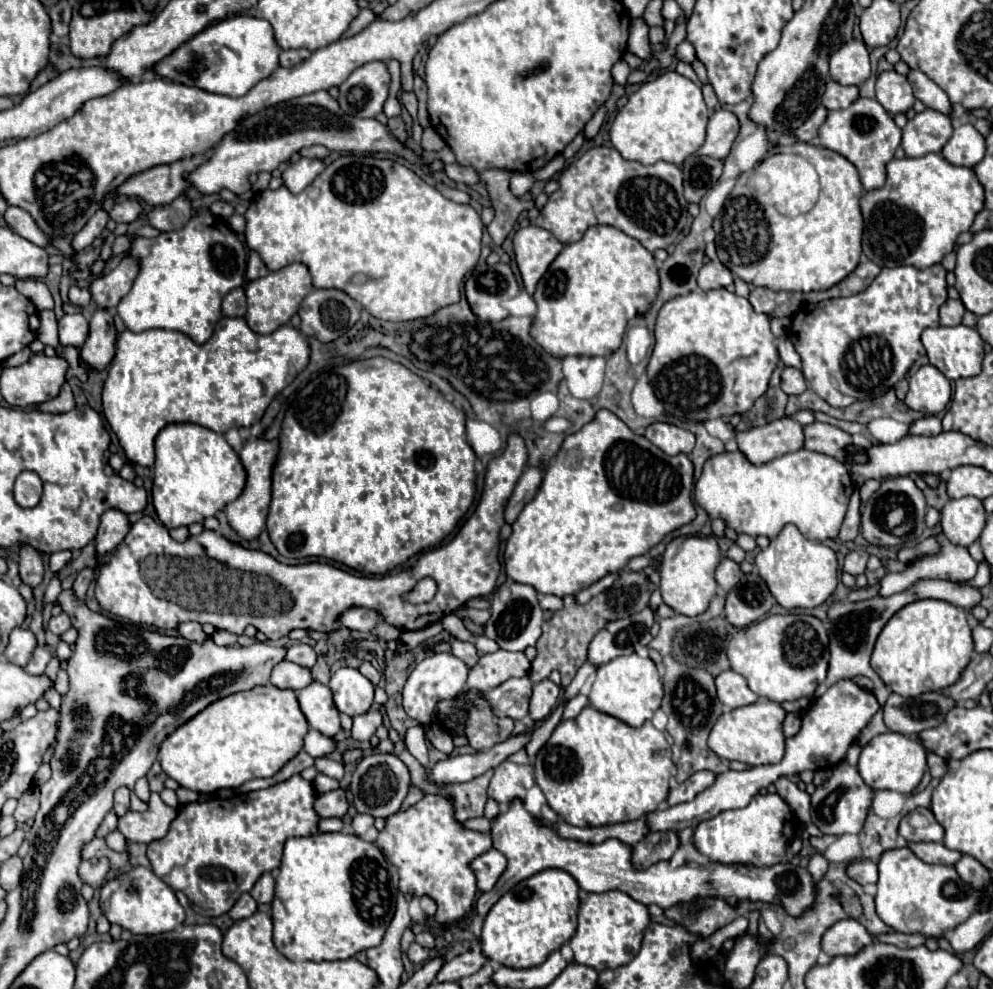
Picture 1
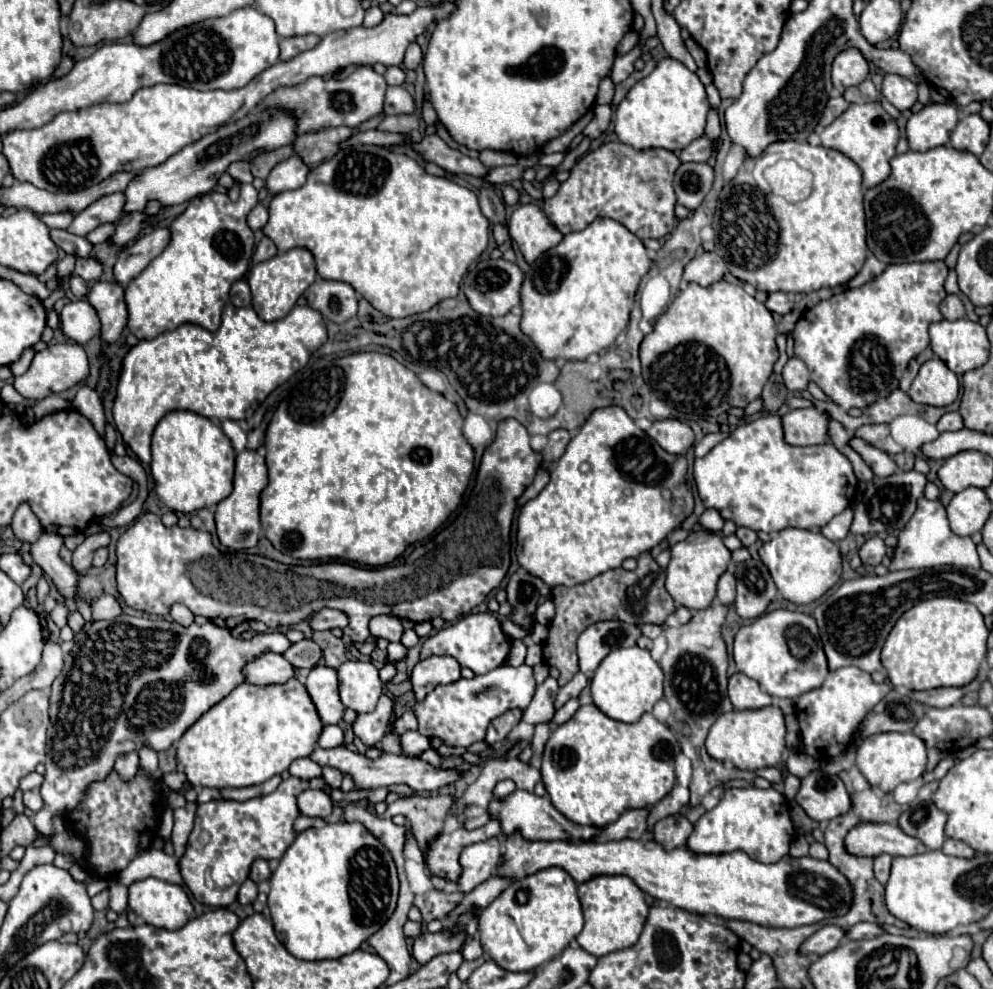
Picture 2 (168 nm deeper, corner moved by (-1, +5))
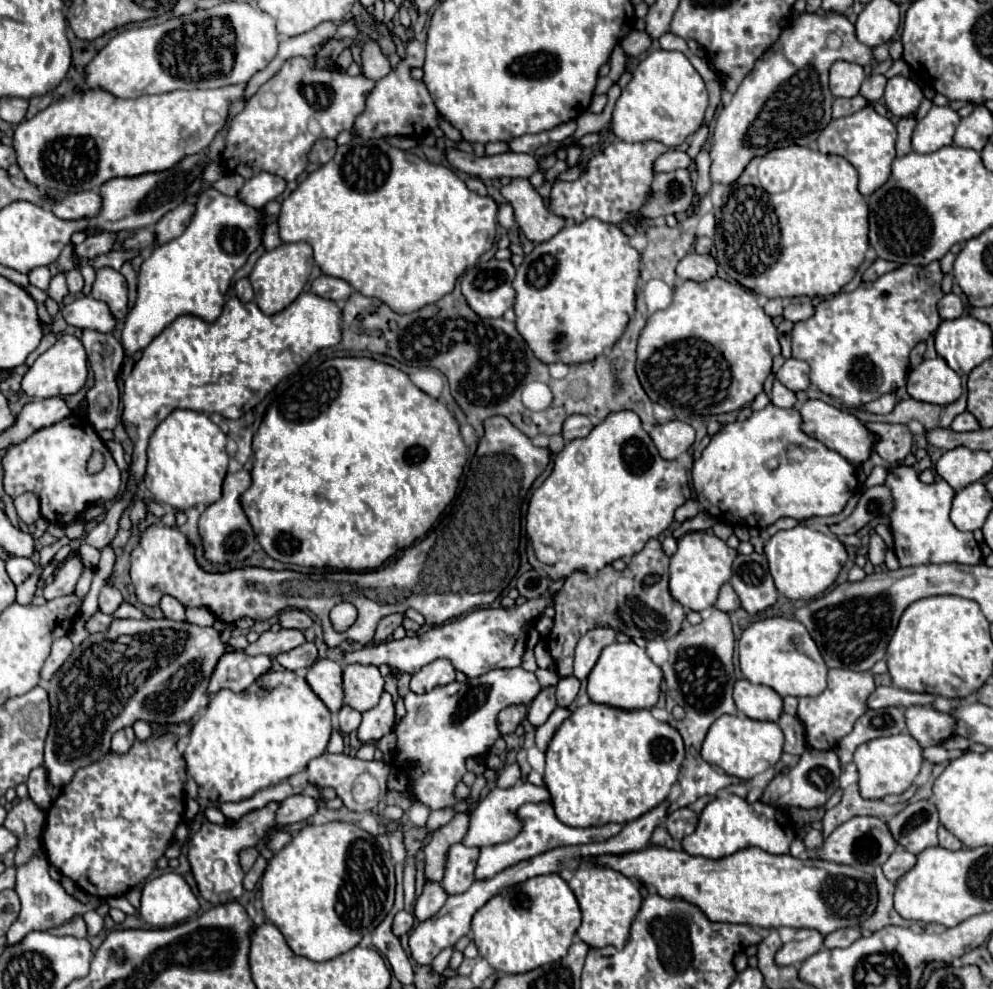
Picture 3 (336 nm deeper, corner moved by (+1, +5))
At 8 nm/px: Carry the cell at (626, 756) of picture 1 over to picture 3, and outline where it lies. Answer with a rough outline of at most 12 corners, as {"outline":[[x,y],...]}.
{"outline":[[587,703],[547,747],[569,827],[663,803],[683,739],[649,709]]}

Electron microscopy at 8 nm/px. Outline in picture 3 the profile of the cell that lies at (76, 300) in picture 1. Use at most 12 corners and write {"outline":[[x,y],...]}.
{"outline":[[77,269],[67,273],[71,295],[81,293],[83,277]]}

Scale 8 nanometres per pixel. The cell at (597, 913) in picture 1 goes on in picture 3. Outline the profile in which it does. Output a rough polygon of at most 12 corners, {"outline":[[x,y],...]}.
{"outline":[[581,865],[581,941],[621,949],[641,909],[633,879]]}

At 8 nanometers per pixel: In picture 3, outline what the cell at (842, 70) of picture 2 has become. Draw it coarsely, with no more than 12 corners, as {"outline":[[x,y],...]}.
{"outline":[[849,61],[831,67],[833,97],[855,97],[863,67]]}

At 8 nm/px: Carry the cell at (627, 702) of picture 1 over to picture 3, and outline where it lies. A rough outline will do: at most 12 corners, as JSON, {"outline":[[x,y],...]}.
{"outline":[[613,643],[589,673],[599,705],[651,709],[663,673],[645,649]]}

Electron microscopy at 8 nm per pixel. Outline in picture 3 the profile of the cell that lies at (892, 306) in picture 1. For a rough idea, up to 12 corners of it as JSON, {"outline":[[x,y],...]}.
{"outline":[[939,261],[793,327],[813,385],[857,407],[905,387],[941,323]]}

